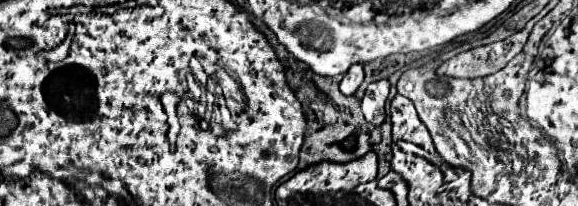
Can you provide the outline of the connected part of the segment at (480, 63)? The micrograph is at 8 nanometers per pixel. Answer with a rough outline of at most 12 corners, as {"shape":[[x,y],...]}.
{"shape":[[532,24],[510,38],[446,60],[436,74],[478,78],[502,70],[526,44]]}

